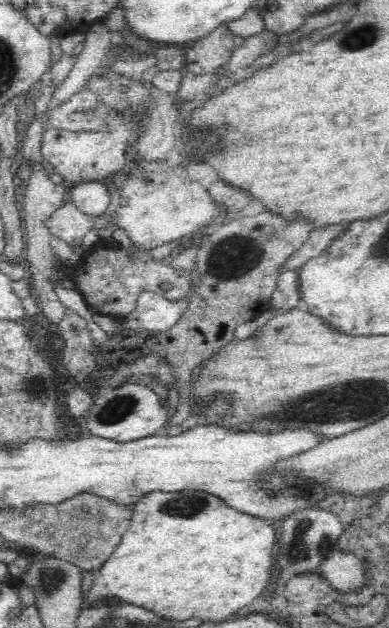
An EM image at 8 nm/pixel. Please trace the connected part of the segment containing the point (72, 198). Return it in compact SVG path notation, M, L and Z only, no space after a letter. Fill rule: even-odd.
M100 180L71 184L68 185L67 200L80 208L82 213L100 217L109 211L111 190Z

